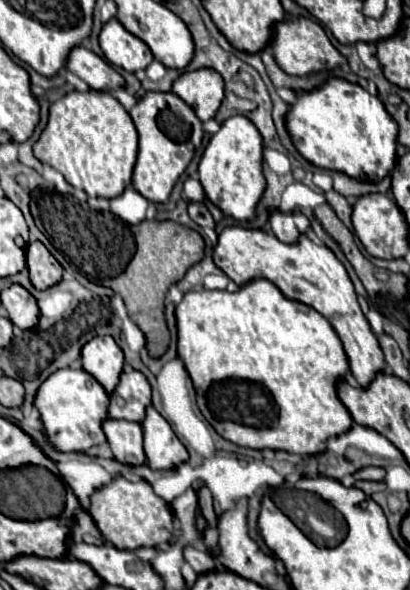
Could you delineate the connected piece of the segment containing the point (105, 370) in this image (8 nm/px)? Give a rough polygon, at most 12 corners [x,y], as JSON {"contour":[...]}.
{"contour":[[95,337],[81,363],[107,393],[119,383],[123,351],[113,337]]}

